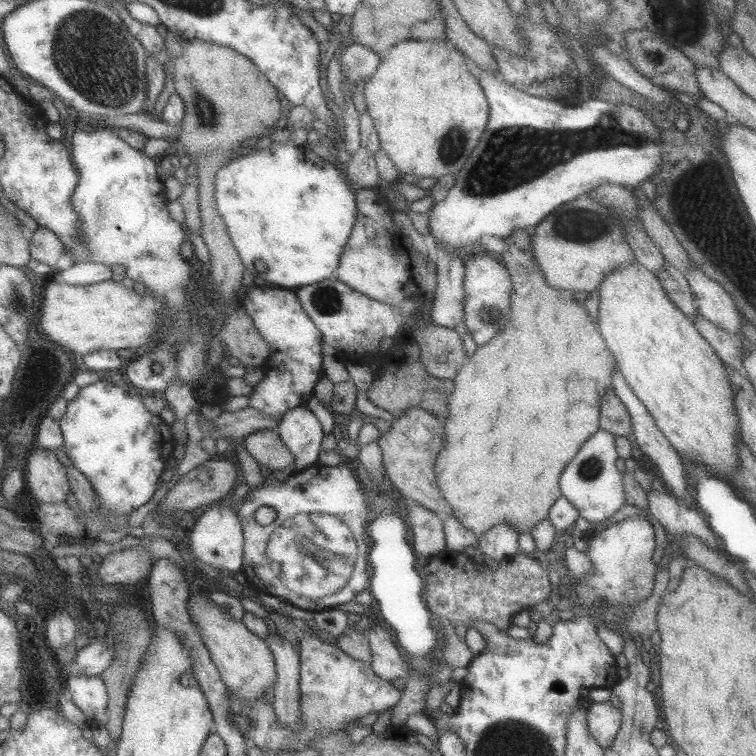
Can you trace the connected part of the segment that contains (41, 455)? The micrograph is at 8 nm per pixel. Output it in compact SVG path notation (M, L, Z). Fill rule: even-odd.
M36 445L25 467L28 488L41 503L70 501L74 505L67 467L59 462L55 451Z

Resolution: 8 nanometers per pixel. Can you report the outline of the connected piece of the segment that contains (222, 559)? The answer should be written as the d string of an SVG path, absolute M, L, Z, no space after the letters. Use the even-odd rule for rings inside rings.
M223 502L212 504L203 509L203 514L190 531L190 548L204 564L220 573L241 576L245 568L245 535L241 519L232 505Z

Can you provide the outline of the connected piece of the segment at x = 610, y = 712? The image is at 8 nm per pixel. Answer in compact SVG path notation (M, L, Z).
M607 701L591 703L586 711L586 727L597 744L605 749L620 729L622 712Z

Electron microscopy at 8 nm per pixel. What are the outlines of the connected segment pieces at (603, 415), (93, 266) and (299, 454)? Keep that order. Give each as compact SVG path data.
M611 389L602 392L599 399L598 428L625 438L632 432L630 416Z
M77 261L64 271L59 271L57 282L85 286L109 280L113 276L113 268L93 261Z
M305 404L289 408L277 431L295 455L296 470L309 468L319 462L319 452L323 450L321 442L326 434L319 418Z

